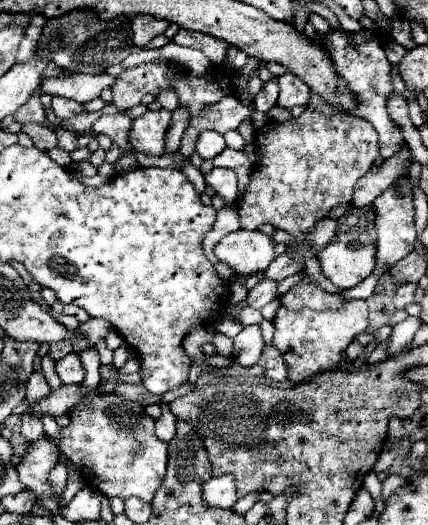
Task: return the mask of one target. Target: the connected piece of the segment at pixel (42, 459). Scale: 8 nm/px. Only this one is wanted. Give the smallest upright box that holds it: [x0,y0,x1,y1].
[17,438,61,504]

